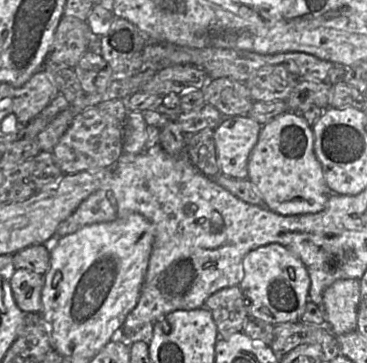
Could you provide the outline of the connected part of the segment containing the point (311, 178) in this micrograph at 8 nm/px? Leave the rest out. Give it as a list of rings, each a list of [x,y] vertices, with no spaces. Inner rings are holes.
[[[287,111],[262,126],[247,168],[248,179],[272,212],[283,216],[314,214],[327,205],[330,192],[314,152],[313,130],[300,113]]]

